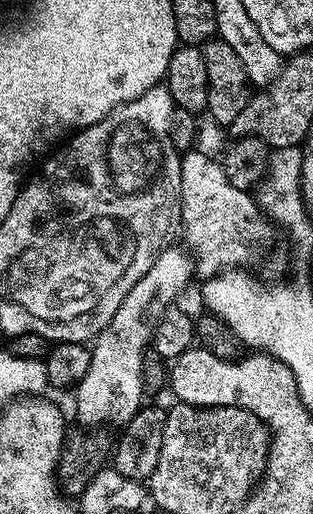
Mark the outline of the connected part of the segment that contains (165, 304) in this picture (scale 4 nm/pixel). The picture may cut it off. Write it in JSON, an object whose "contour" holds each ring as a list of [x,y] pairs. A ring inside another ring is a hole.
{"contour":[[[172,243],[159,252],[157,259],[153,259],[153,267],[133,283],[133,291],[129,291],[121,307],[117,307],[117,315],[109,319],[90,346],[89,371],[73,389],[75,413],[84,426],[122,427],[144,404],[143,354],[151,349],[157,323],[178,302],[175,300],[186,291],[191,276],[194,278],[197,273],[192,254],[186,248],[178,249],[177,245]]]}

